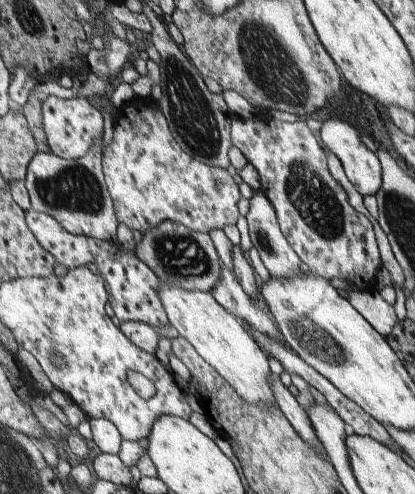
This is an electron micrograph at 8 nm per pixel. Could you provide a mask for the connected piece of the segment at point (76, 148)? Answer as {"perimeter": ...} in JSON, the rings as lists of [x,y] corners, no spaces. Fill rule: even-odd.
{"perimeter":[[[49,96],[42,101],[42,124],[50,151],[67,160],[82,158],[94,145],[94,141],[103,136],[103,115],[87,98],[63,99]]]}

